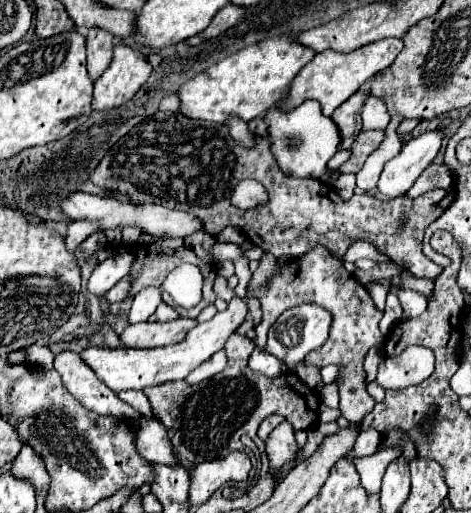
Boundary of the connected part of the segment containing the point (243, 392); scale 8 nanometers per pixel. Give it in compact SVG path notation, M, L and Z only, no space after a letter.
M233 333L223 349L227 353L227 367L199 385L189 385L183 379L143 389L151 403L153 417L167 427L173 449L185 467L189 467L191 461L221 459L235 449L243 449L243 443L239 441L241 435L247 433L249 437L257 439L257 427L267 415L285 415L285 419L295 425L297 431L309 429L317 421L319 401L305 383L293 375L267 377L249 369L247 359L255 349L255 343L249 337Z

